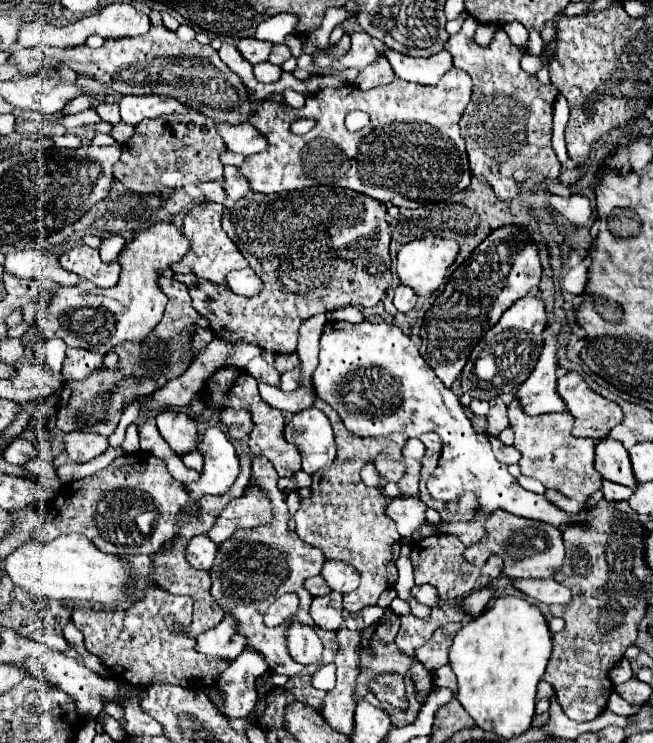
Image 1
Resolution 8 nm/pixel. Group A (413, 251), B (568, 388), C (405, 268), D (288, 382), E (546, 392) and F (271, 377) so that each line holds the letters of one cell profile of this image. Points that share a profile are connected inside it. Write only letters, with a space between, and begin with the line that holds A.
A C
B
D
E
F

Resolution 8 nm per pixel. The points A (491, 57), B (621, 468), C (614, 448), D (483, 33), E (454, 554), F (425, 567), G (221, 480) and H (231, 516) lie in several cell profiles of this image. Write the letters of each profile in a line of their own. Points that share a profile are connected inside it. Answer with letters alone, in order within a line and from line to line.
A
B C
D
E F
G
H

